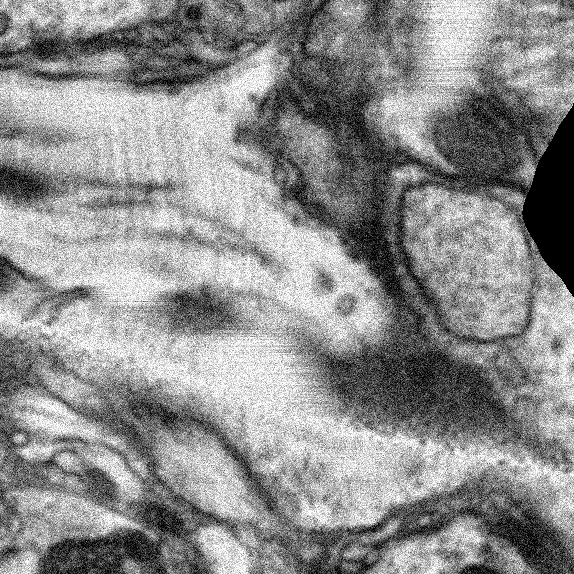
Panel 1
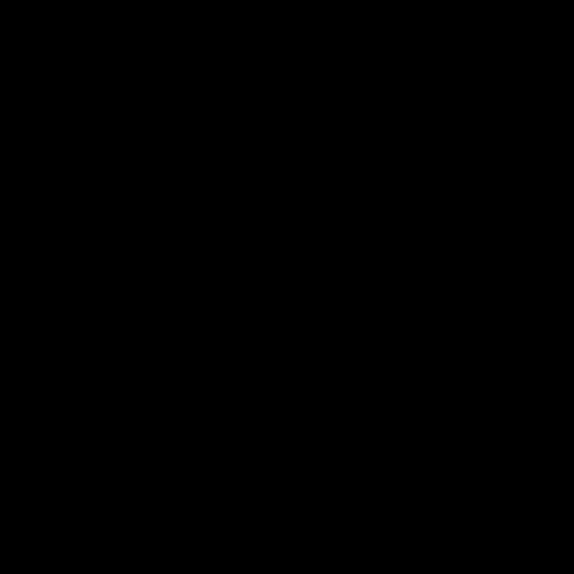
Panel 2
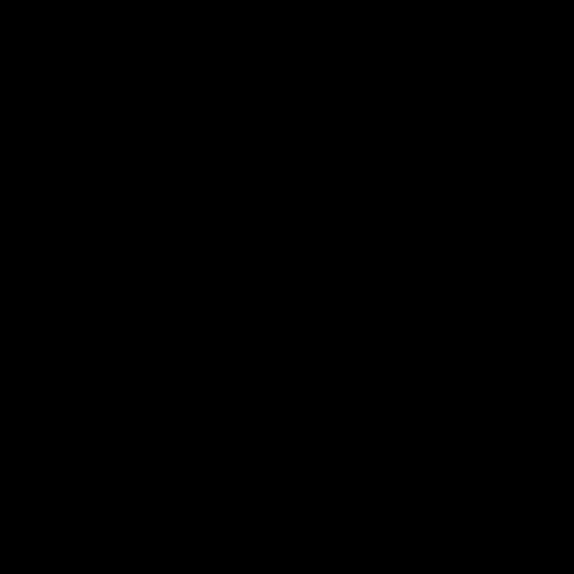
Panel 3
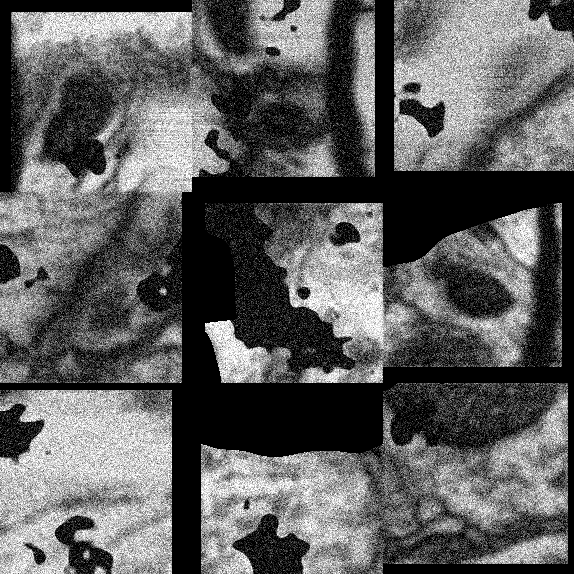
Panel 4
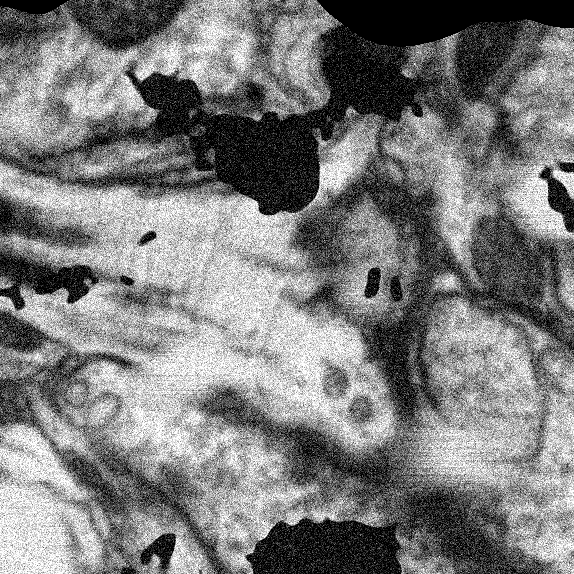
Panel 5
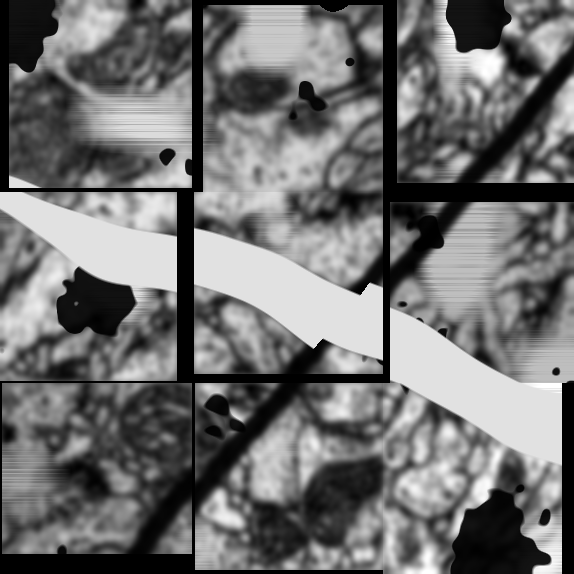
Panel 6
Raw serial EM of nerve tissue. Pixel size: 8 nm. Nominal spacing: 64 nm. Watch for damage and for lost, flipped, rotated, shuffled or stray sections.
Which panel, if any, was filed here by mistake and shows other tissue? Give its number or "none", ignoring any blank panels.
6

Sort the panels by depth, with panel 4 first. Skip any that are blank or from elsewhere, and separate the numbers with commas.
4, 1, 5

